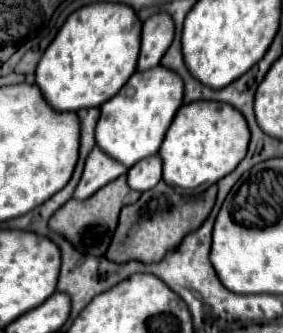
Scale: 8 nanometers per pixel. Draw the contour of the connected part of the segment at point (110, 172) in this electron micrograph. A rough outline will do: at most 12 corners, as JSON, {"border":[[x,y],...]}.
{"border":[[94,147],[74,199],[88,199],[128,167]]}

